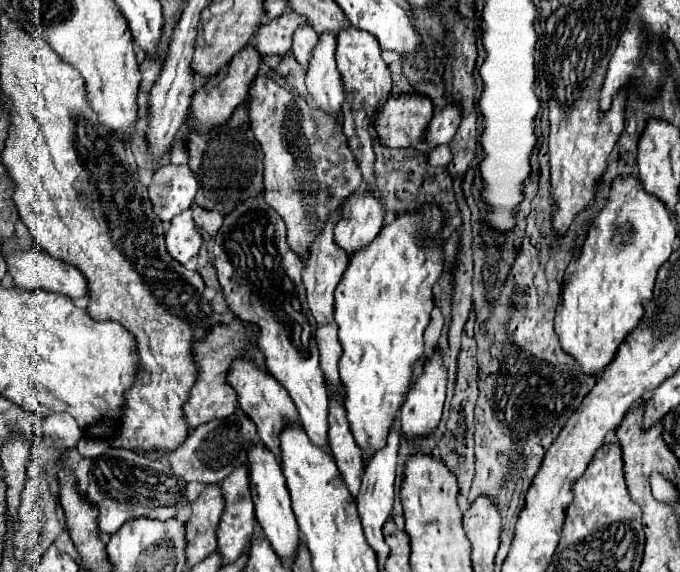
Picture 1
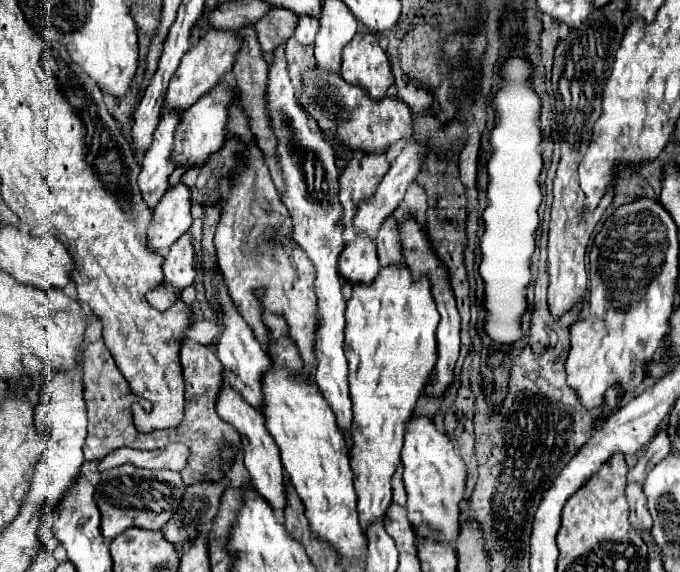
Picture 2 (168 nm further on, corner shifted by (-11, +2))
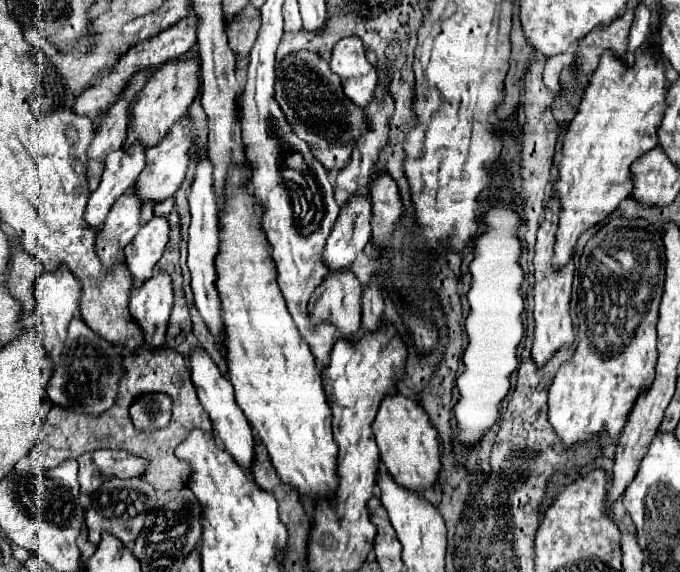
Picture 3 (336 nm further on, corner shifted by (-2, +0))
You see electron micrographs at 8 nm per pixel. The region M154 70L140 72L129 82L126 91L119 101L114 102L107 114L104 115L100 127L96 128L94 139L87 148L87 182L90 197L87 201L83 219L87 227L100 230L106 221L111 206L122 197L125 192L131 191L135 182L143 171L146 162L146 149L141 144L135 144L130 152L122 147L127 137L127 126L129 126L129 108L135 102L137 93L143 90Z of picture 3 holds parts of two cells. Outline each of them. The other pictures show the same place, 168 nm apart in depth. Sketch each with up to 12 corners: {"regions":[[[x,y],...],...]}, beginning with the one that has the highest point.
{"regions":[[[154,70],[140,72],[104,115],[87,148],[90,194],[105,158],[123,147],[129,108]],[[135,144],[105,158],[99,188],[83,216],[103,227],[111,206],[135,186],[146,149]]]}

